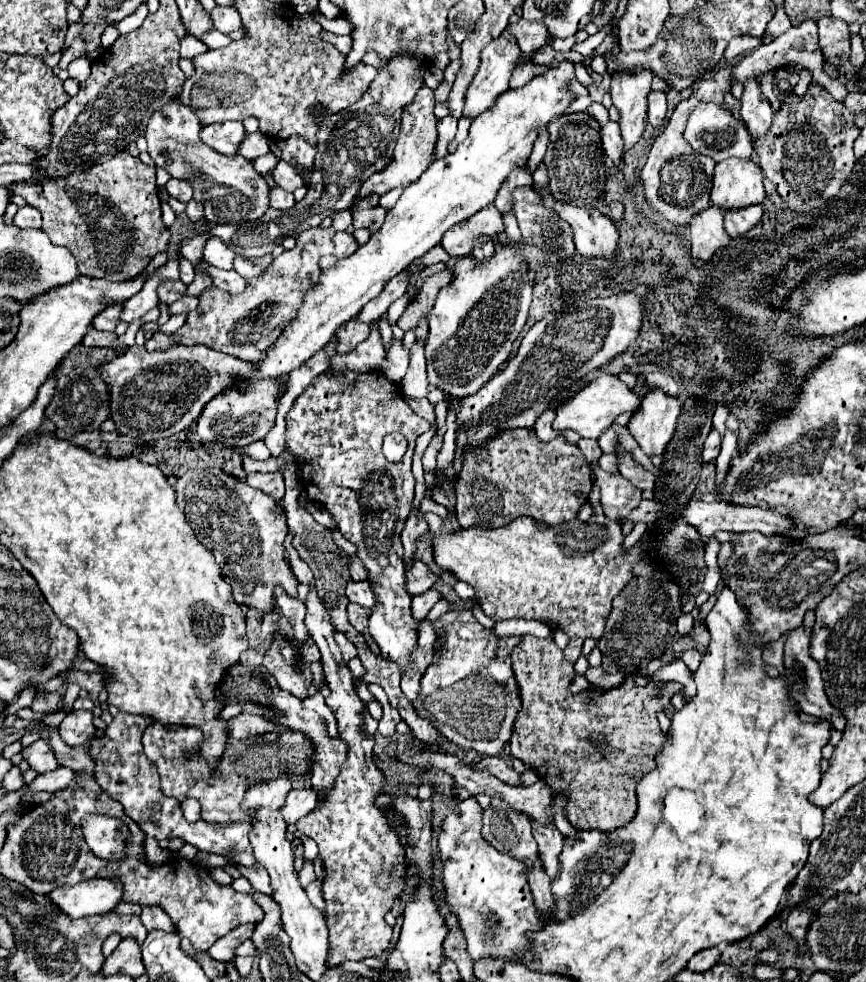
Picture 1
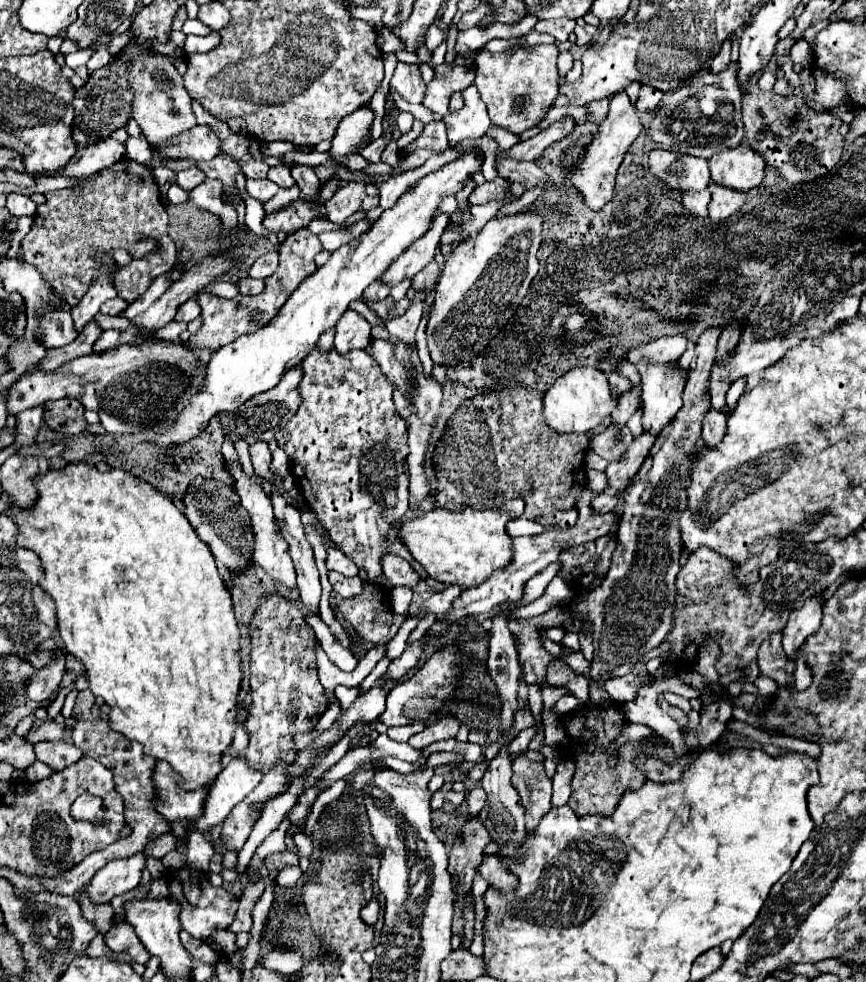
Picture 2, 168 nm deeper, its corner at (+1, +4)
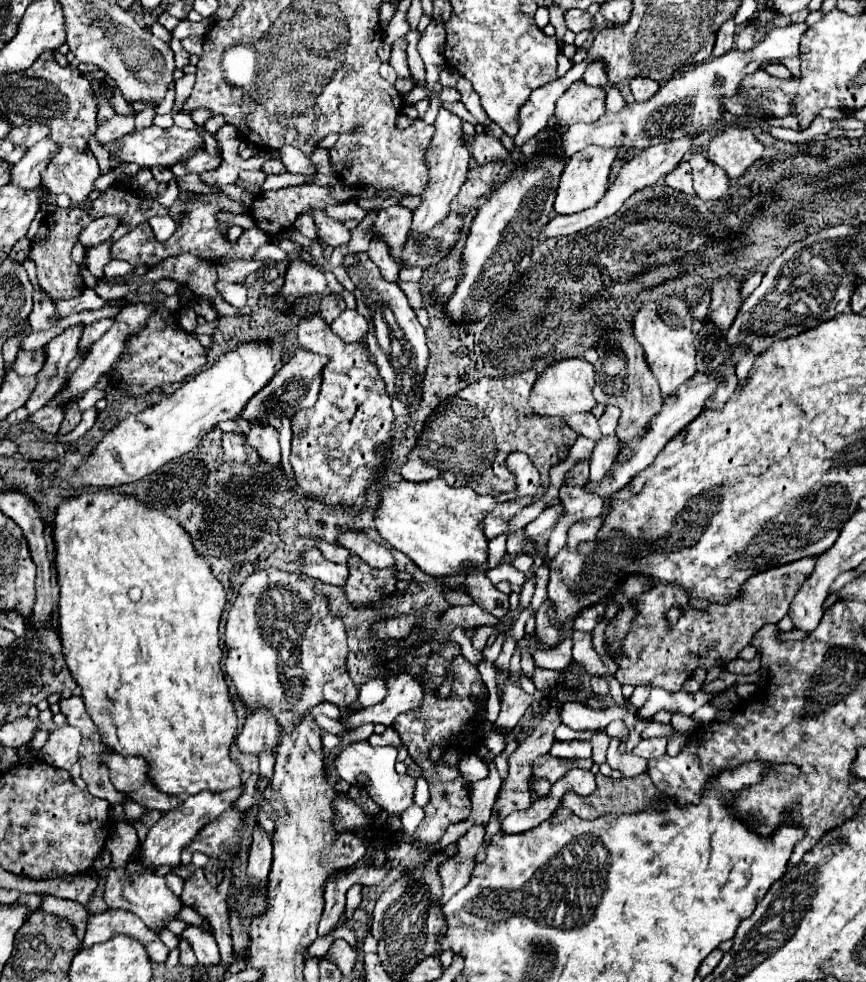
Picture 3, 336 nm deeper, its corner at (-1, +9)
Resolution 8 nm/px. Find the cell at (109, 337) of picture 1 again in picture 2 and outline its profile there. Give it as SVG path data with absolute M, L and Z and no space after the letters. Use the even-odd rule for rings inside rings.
M68 311L46 315L40 329L40 339L46 343L46 347L64 347L72 343L78 337L78 331L74 329L74 321Z

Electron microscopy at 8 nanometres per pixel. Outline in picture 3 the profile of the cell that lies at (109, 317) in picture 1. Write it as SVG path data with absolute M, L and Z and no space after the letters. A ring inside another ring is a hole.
M20 350L12 370L18 372L18 376L36 376L36 372L40 372L42 364L44 364L44 350L36 350L36 352Z

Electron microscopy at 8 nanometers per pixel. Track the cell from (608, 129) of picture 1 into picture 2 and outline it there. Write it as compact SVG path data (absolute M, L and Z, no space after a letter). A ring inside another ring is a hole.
M600 99L600 101L594 101L588 105L588 121L596 123L596 125L602 125L602 121L606 119L606 113L608 113L608 99Z

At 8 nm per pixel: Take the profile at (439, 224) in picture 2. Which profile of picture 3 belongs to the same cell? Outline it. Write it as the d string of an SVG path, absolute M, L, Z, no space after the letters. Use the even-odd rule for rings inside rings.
M440 106L438 118L436 118L436 134L432 136L432 144L428 146L428 152L424 156L426 164L428 164L428 188L424 188L424 192L420 194L422 202L414 210L412 232L428 232L436 224L440 224L450 210L450 200L458 194L460 186L464 184L470 154L462 142L462 134L464 134L462 132L462 120L456 114L452 114L450 110Z

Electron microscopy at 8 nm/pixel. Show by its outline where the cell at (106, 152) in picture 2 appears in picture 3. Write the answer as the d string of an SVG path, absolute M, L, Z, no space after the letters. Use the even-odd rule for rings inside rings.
M112 116L104 122L98 124L98 130L96 130L96 136L100 140L100 144L108 144L116 138L122 138L130 132L136 130L136 124L134 124L134 116Z

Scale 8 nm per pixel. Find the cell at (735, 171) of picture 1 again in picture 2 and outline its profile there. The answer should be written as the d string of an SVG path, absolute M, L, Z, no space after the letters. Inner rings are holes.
M742 143L736 149L726 149L712 155L710 173L712 183L746 193L762 183L764 159Z

